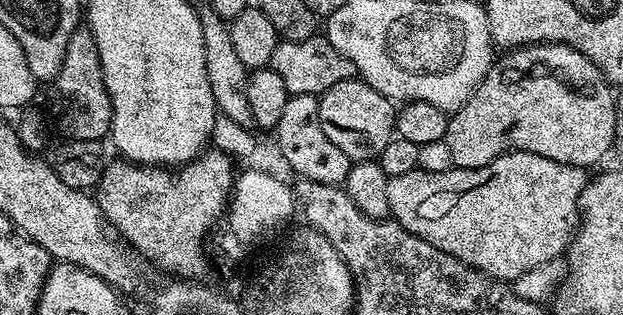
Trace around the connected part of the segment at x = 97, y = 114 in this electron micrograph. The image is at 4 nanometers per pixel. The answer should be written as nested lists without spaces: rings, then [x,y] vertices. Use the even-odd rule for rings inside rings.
[[[78,27],[71,35],[71,43],[67,43],[67,55],[63,55],[63,67],[59,67],[59,75],[51,83],[51,89],[53,89],[53,98],[49,101],[50,107],[53,108],[51,121],[54,126],[57,124],[62,138],[70,141],[101,141],[110,136],[113,128],[111,99],[103,83],[99,51],[88,28]]]

